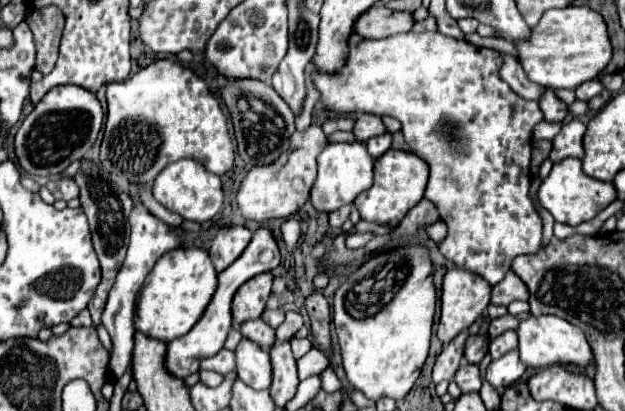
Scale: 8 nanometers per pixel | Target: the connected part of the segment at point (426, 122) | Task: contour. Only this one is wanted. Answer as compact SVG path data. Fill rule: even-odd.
M402 32L402 34L394 34L382 40L362 40L358 46L350 48L346 64L342 66L340 72L322 72L322 70L312 70L310 78L314 82L314 88L320 92L320 102L326 106L326 110L334 112L334 114L376 114L376 116L392 116L396 120L400 120L402 124L402 132L406 142L410 144L410 148L414 150L416 156L420 156L424 162L428 162L430 166L430 180L426 186L426 198L432 200L440 212L440 218L448 224L448 236L444 238L444 242L438 244L440 252L452 260L456 266L470 270L478 276L482 276L490 286L502 282L502 278L506 276L506 272L510 270L512 260L518 254L534 254L540 248L542 242L542 220L538 216L538 212L534 210L530 196L528 196L528 188L530 188L530 134L532 128L544 118L542 110L538 106L538 102L534 100L524 100L520 96L516 96L510 86L506 82L500 80L498 76L498 68L502 66L502 56L490 48L480 48L474 46L470 42L464 40L456 40L456 38L446 38L440 32Z

